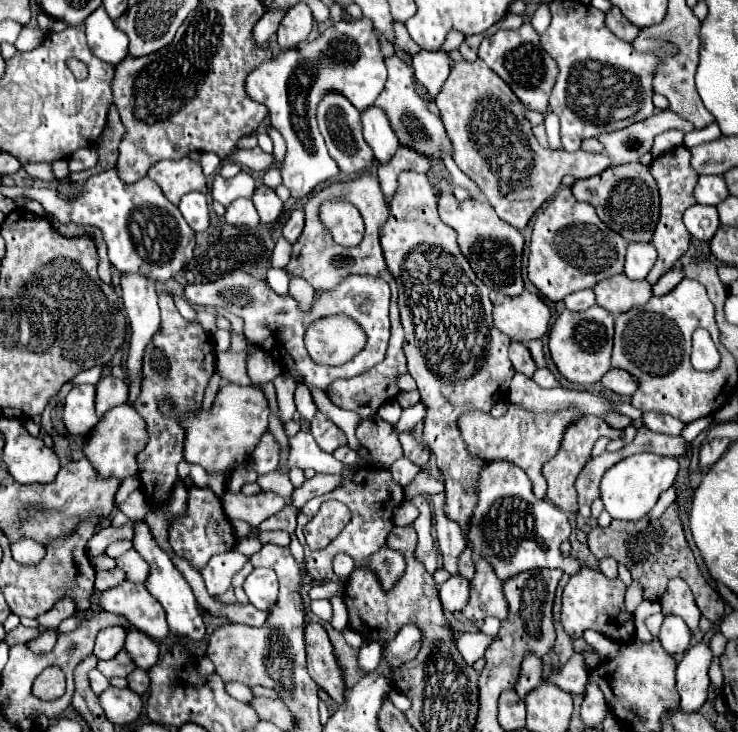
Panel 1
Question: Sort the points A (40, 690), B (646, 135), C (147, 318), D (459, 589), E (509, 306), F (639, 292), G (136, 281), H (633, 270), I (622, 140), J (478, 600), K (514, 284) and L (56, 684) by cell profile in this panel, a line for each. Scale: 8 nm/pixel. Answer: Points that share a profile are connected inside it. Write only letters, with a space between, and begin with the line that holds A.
A L
B I
C G
D
E
F
H
J
K

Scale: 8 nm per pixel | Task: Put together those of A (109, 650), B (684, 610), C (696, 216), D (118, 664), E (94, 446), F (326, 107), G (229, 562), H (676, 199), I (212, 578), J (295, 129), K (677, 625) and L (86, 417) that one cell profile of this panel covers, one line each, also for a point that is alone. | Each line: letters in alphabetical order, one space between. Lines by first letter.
A
B
C
D
E
F
G I
H
J
K
L

